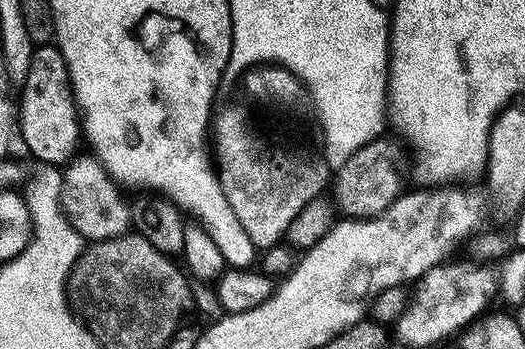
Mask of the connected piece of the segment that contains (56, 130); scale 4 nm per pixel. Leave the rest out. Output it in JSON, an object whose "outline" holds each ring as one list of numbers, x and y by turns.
{"outline":[[38,44,32,52,32,64,28,67,28,76,24,76,24,84,20,87,16,98,16,130,22,133,22,142,30,149,30,154,39,163,47,166,65,167,75,155,79,153,78,141,83,141,82,119,78,103,74,100,74,89,70,83,68,64,64,56,58,51,57,45]]}

